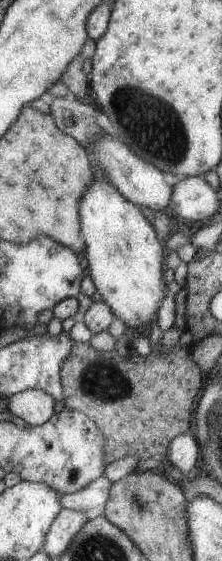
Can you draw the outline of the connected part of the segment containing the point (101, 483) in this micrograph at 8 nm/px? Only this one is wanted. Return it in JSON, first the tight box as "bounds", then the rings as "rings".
{"bounds":[60,474,112,512],"rings":[[[103,474],[97,480],[90,482],[85,489],[64,494],[60,500],[61,506],[63,509],[73,509],[79,512],[87,512],[95,507],[105,507],[111,485],[112,482]]]}

